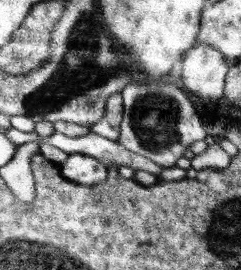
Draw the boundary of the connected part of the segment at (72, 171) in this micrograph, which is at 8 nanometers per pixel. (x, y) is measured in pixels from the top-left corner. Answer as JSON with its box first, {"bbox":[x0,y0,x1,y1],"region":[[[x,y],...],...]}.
{"bbox":[59,154,107,185],"region":[[[78,154],[69,157],[68,162],[59,165],[67,180],[79,185],[101,184],[107,179],[107,165],[91,155]]]}

